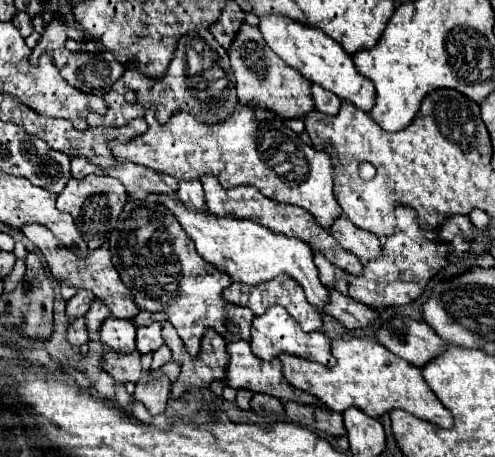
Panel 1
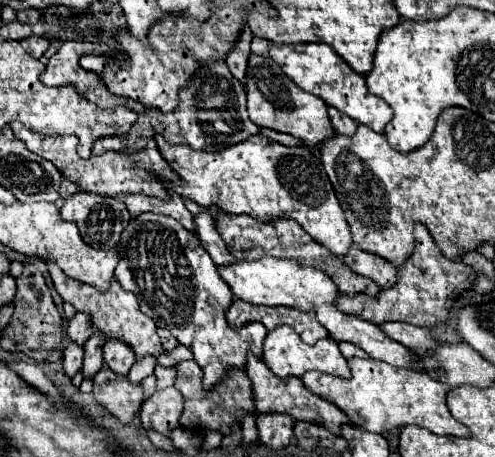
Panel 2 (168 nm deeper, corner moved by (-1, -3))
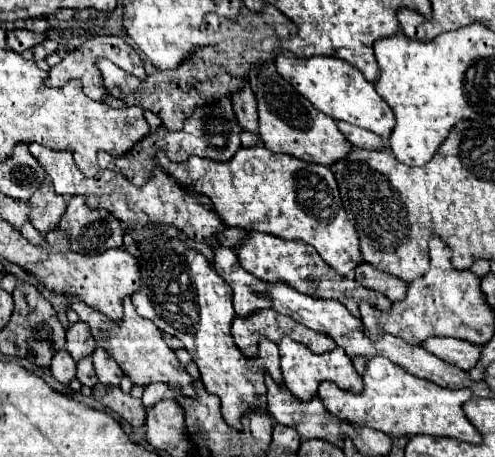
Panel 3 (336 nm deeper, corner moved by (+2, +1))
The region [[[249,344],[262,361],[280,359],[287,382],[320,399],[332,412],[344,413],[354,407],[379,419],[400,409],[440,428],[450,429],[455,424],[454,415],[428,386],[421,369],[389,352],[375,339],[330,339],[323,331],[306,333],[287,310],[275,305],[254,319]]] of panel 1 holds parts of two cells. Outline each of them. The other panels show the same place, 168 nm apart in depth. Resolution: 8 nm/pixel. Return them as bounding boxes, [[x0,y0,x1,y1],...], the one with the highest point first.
[[249,305,337,367],[279,337,454,429]]

